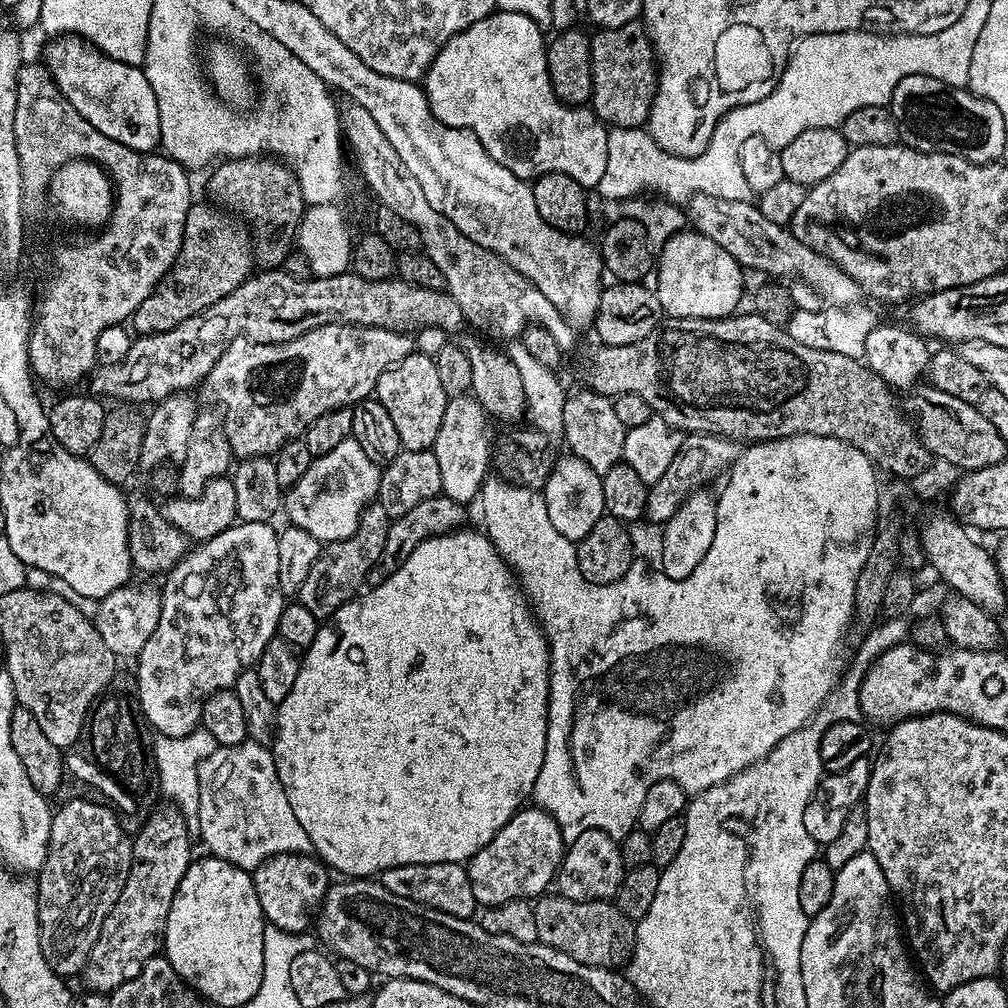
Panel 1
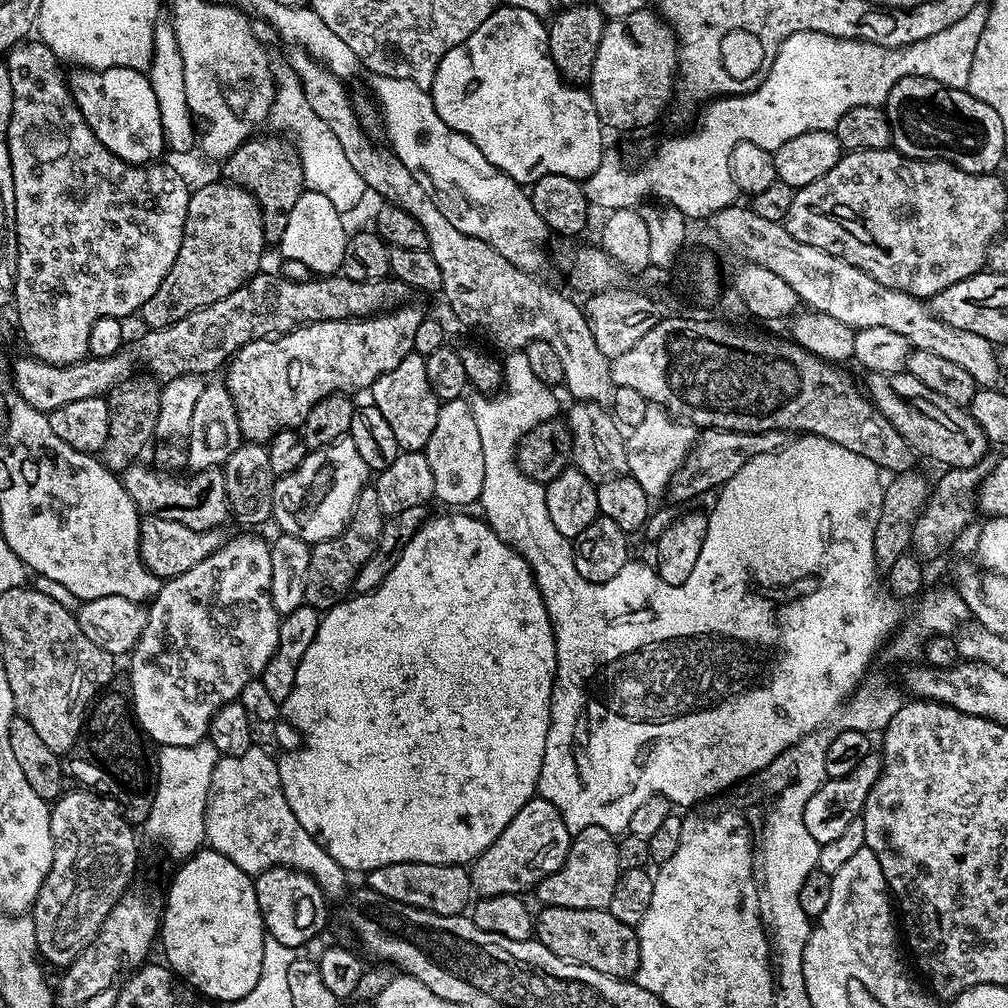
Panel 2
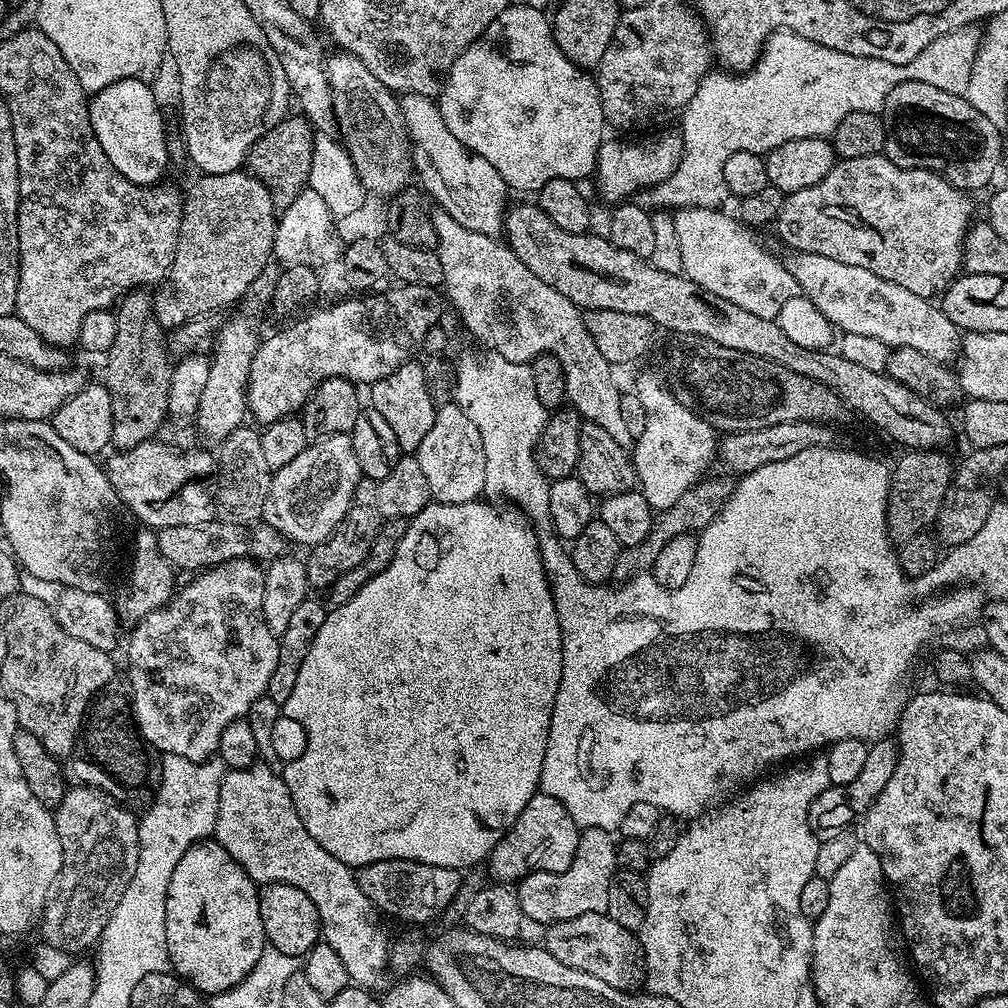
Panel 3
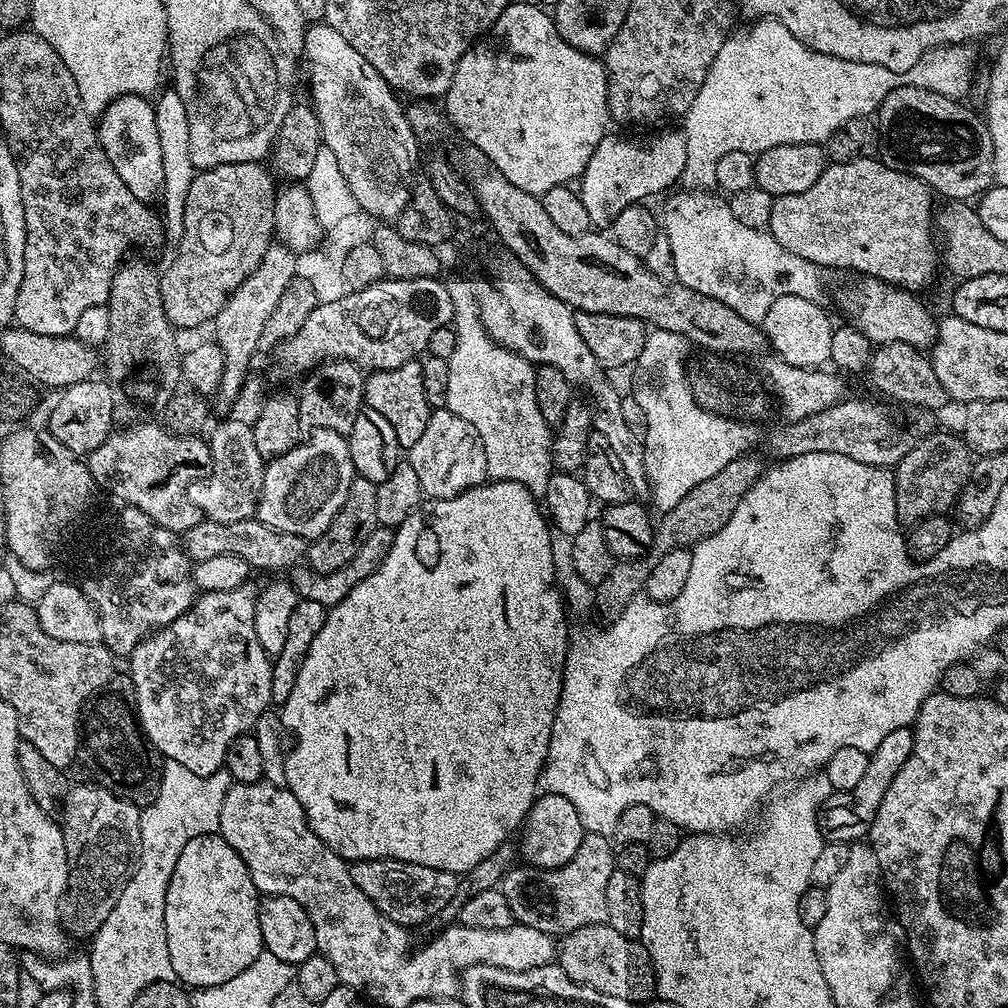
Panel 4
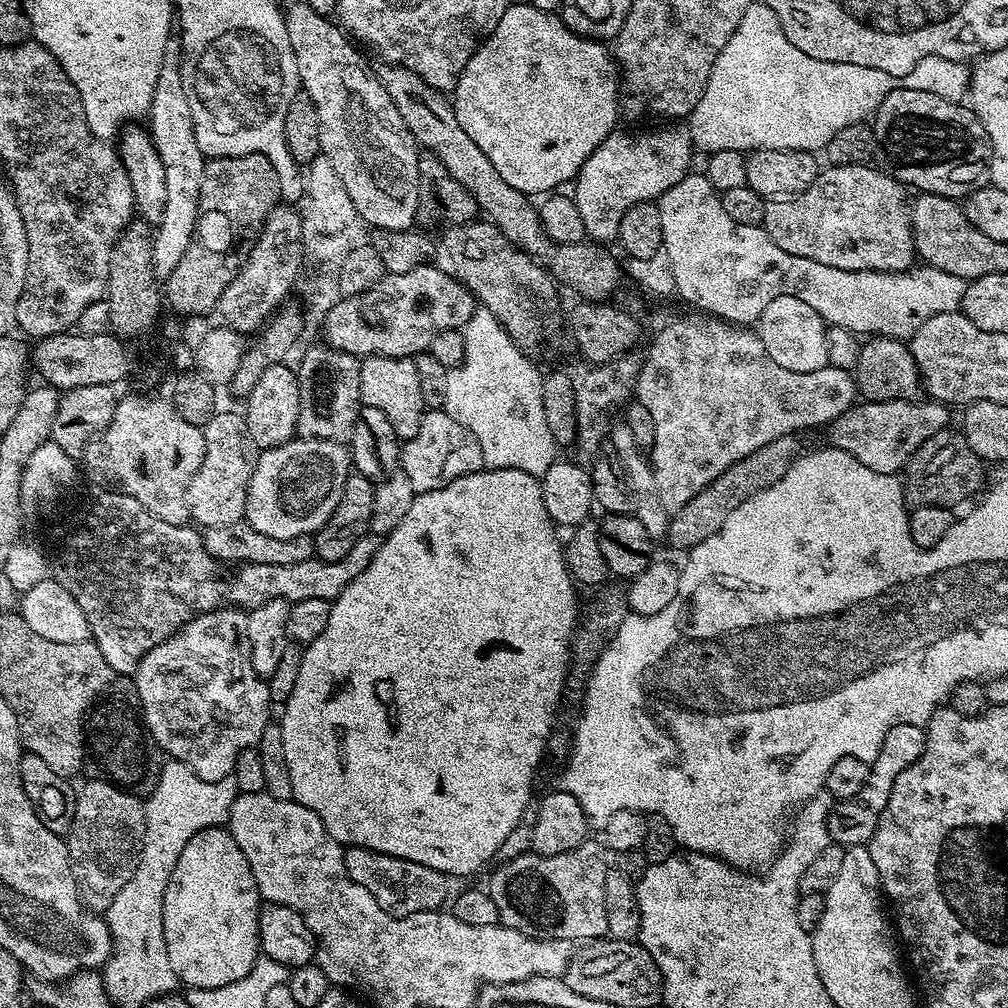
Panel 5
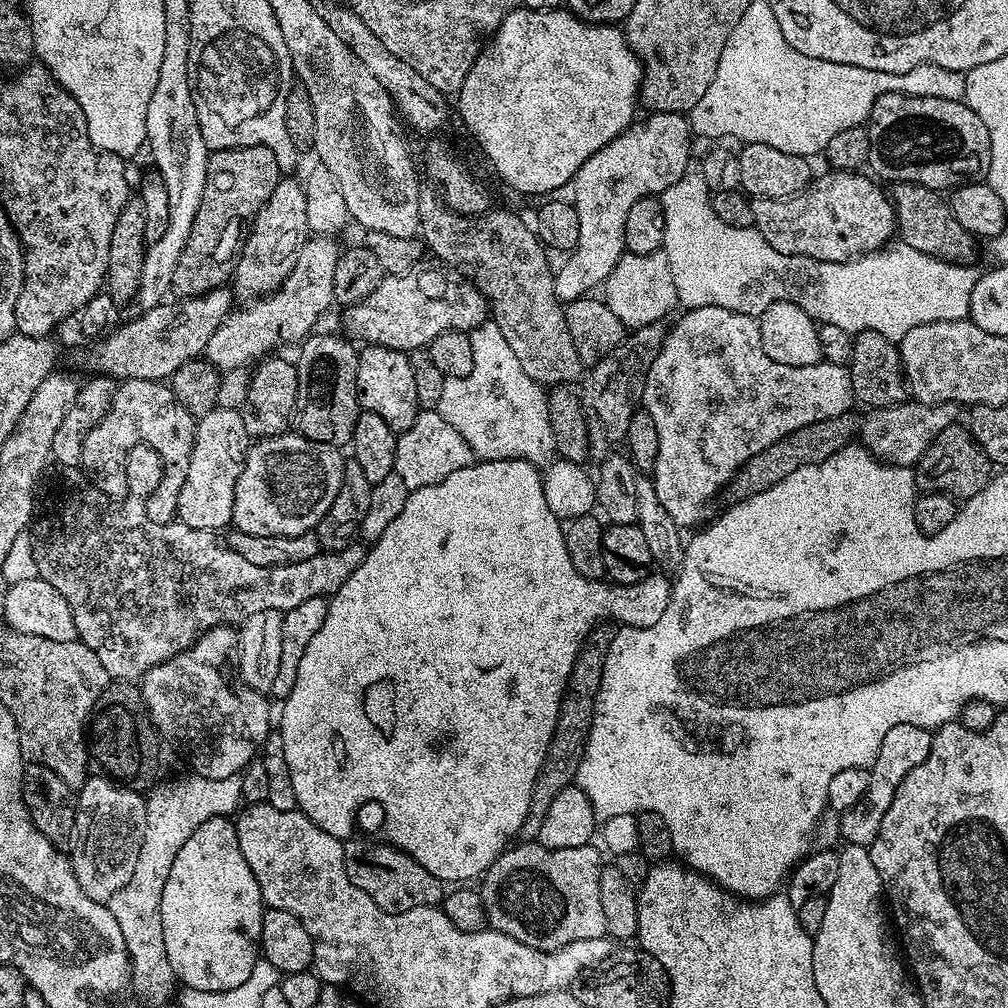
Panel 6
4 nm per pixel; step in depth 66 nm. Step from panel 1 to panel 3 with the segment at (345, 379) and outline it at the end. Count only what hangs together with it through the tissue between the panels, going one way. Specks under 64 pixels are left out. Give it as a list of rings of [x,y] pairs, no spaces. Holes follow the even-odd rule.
[[[400,284],[392,286],[385,296],[356,294],[353,300],[342,300],[329,308],[320,308],[309,316],[293,322],[289,328],[276,332],[259,341],[256,353],[250,362],[248,375],[248,410],[251,419],[260,420],[261,425],[272,424],[284,416],[299,413],[312,392],[326,378],[346,378],[357,386],[377,384],[386,374],[394,374],[398,366],[413,359],[412,351],[424,343],[431,328],[441,323],[440,315],[446,309],[446,300],[437,289],[430,286]]]

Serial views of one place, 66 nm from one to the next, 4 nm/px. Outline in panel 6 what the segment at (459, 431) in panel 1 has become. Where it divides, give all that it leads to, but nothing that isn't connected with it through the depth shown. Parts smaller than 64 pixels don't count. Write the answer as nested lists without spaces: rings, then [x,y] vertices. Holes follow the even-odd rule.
[[[421,410],[414,418],[414,426],[397,435],[394,471],[409,490],[434,486],[434,482],[442,482],[446,474],[454,474],[454,470],[462,470],[473,462],[472,447],[454,426],[450,426],[450,422],[446,422],[446,418],[440,416],[439,411]]]

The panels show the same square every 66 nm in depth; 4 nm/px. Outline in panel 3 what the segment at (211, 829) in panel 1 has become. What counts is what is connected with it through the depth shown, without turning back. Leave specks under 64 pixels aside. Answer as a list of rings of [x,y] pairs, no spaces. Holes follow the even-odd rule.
[[[257,762],[251,768],[225,771],[218,794],[214,838],[257,885],[296,886],[314,902],[323,943],[328,944],[342,966],[346,966],[353,985],[367,990],[385,987],[390,936],[380,929],[377,913],[366,894],[358,890],[355,871],[338,862],[334,854],[326,854],[326,850],[310,838],[310,830],[306,830],[302,818],[298,818],[284,777],[275,767]]]

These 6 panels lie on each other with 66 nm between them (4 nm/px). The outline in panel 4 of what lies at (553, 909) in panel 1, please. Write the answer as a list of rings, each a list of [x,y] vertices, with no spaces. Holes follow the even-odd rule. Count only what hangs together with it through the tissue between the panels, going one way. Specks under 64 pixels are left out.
[[[606,922],[582,926],[559,937],[558,963],[574,982],[610,994],[610,998],[626,998],[626,1002],[640,1006],[656,996],[656,971],[644,945],[639,939],[618,934]]]

